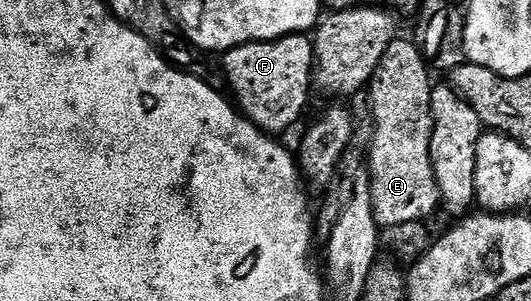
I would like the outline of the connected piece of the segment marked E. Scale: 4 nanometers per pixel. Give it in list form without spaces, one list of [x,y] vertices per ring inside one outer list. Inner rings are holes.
[[[396,37],[385,48],[385,56],[377,64],[375,74],[369,83],[371,95],[371,115],[375,121],[375,131],[371,137],[369,151],[369,177],[373,210],[380,227],[386,228],[397,224],[409,224],[430,219],[430,214],[440,209],[439,189],[431,163],[431,82],[432,71],[421,56],[414,41]]]

